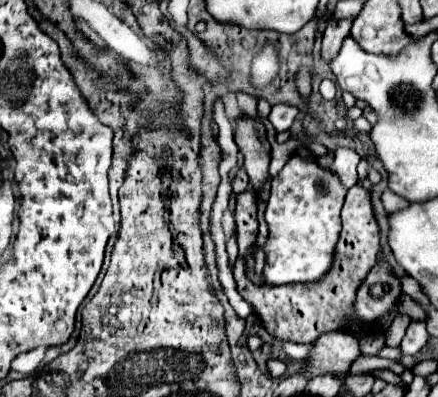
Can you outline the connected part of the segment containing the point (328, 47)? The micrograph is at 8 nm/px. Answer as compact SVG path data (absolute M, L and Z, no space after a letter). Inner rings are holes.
M341 19L325 29L323 41L321 41L321 61L323 63L331 65L331 59L337 57L337 49L341 49L341 41L345 41L345 37L349 35L351 21L353 19Z

